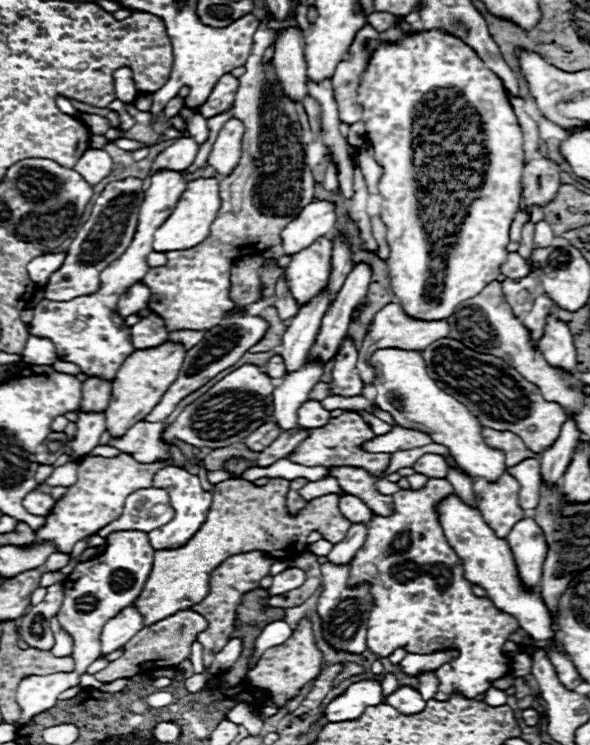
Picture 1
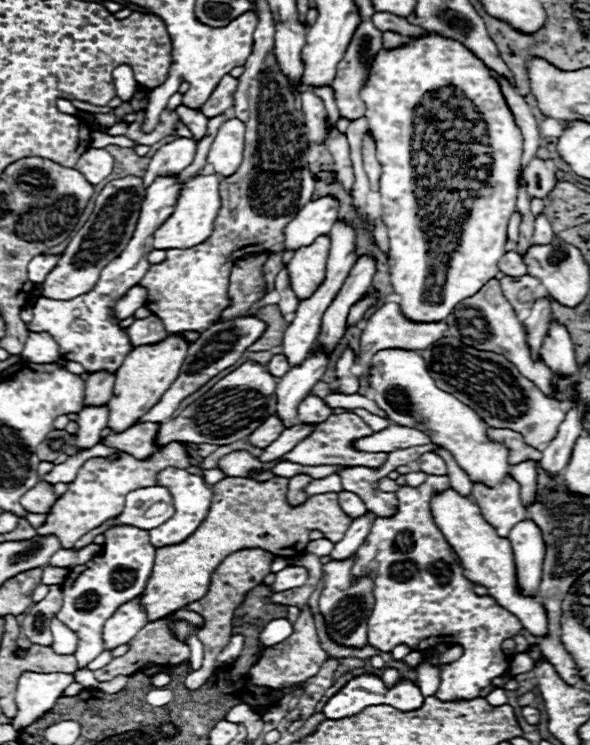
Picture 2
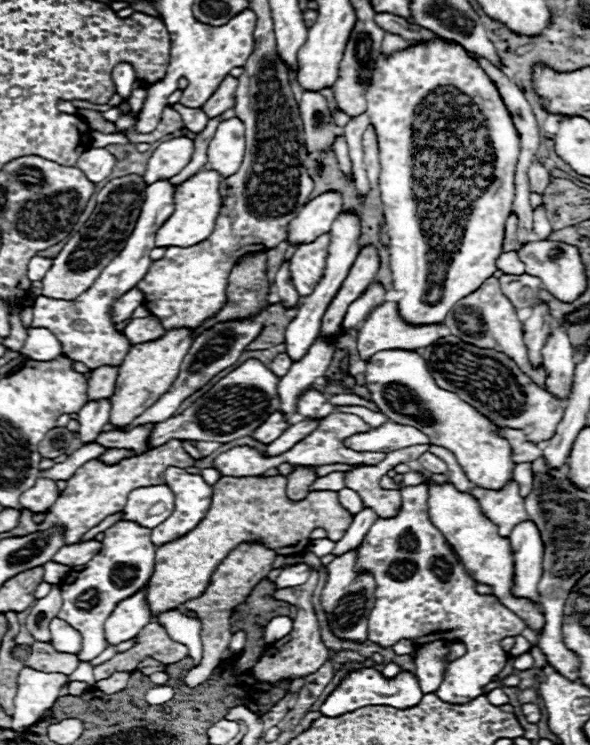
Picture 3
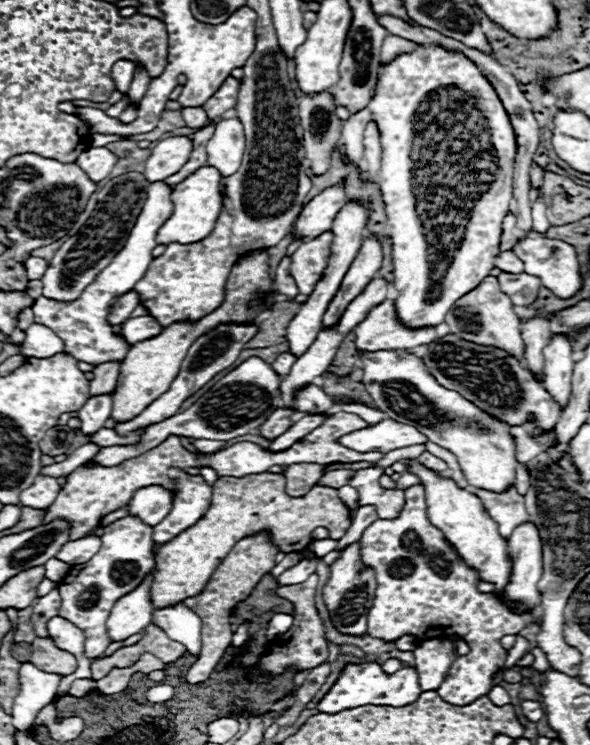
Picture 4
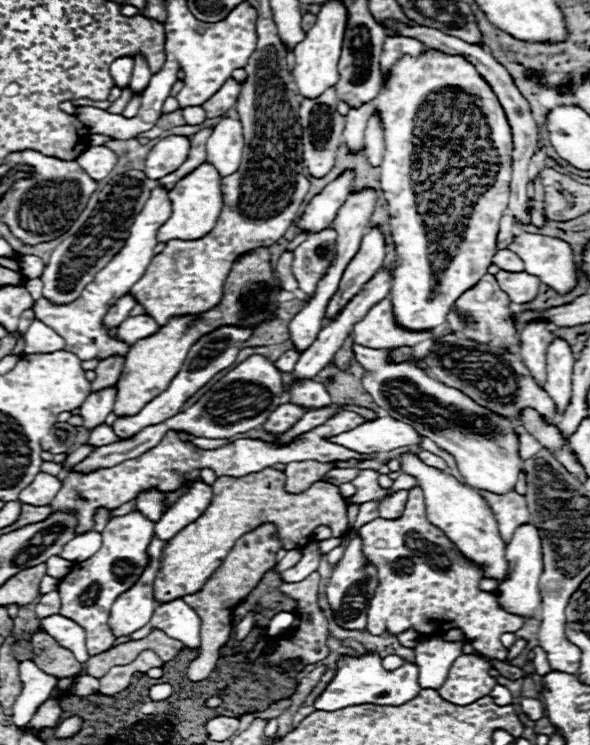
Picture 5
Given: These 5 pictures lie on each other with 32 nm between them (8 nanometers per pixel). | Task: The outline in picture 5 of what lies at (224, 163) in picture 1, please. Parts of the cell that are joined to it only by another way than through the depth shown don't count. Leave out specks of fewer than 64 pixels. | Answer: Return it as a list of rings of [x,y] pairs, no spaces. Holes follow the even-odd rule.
[[[224,118],[218,122],[212,130],[212,136],[208,138],[206,152],[208,162],[218,170],[220,176],[230,176],[238,170],[242,162],[242,150],[244,150],[244,136],[242,136],[242,124],[234,118]]]

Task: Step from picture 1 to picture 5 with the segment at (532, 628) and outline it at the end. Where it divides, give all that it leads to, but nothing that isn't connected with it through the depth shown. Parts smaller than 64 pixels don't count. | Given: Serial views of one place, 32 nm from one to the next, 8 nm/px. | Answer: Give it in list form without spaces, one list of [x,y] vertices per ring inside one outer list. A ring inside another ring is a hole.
[[[410,452],[400,456],[400,470],[404,474],[414,476],[416,486],[422,488],[424,500],[426,500],[428,520],[432,520],[432,524],[438,526],[460,548],[460,552],[468,560],[472,560],[472,562],[476,562],[480,566],[484,564],[486,566],[486,572],[484,572],[486,578],[502,580],[506,570],[508,570],[508,562],[504,558],[506,544],[504,544],[504,540],[500,536],[494,512],[488,506],[488,502],[482,498],[482,494],[476,488],[458,482],[452,474],[446,474],[446,472],[442,472],[438,468],[426,466],[416,454],[410,454]]]

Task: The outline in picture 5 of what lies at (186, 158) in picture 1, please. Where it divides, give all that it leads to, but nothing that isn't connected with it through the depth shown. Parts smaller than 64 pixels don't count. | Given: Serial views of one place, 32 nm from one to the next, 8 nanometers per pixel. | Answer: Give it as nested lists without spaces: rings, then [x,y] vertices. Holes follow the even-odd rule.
[[[166,136],[156,142],[156,146],[146,156],[144,174],[156,180],[168,172],[174,172],[188,156],[190,140],[186,136]]]

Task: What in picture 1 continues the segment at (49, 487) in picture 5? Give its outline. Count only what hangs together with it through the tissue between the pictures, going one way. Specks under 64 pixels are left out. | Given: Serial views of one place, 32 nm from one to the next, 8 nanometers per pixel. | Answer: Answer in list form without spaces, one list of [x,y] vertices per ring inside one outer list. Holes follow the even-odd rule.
[[[36,486],[32,492],[28,492],[28,496],[24,496],[22,504],[24,508],[30,512],[30,514],[36,514],[36,516],[48,516],[48,512],[52,510],[54,506],[54,498],[52,494],[44,492],[42,486]]]

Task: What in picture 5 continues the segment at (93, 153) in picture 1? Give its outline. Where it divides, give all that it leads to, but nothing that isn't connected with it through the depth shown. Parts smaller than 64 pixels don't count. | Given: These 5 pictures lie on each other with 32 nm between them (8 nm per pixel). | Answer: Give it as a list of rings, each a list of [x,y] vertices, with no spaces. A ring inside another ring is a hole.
[[[90,146],[76,160],[88,172],[88,176],[92,176],[94,180],[104,180],[112,172],[118,158],[106,146]]]

